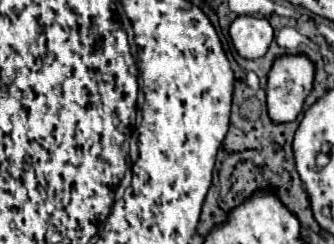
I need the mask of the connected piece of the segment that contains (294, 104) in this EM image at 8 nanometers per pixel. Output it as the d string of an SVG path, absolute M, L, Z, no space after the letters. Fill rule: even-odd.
M305 54L279 56L267 78L267 110L273 122L293 122L313 88L315 66Z

